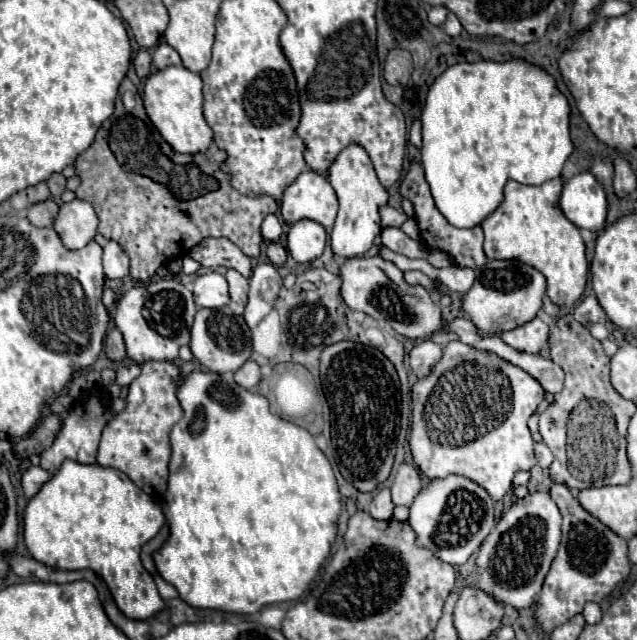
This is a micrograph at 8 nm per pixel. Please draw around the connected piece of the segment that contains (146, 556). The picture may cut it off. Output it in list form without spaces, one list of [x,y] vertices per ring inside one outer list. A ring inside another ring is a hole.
[[[165,524],[165,526],[159,530],[159,534],[157,534],[153,540],[150,540],[142,547],[140,554],[142,564],[145,570],[153,576],[157,575],[157,571],[152,554],[155,550],[157,550],[157,548],[159,548],[159,546],[161,546],[161,544],[163,544],[163,542],[165,542],[165,540],[167,540],[167,536],[169,536],[169,526]]]

